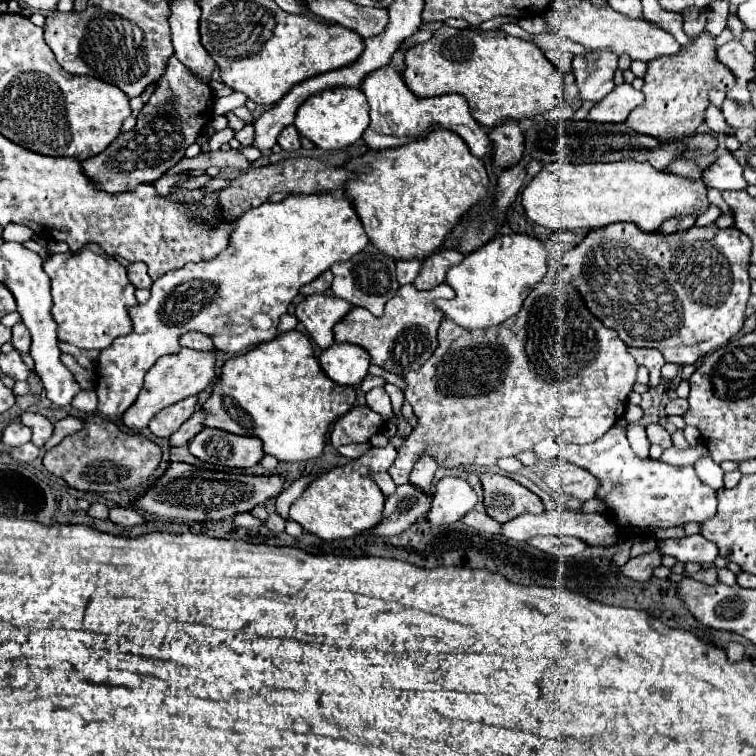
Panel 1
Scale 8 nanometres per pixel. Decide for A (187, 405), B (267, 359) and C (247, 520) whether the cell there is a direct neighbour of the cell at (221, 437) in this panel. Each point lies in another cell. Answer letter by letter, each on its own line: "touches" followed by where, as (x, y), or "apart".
A: apart
B: touches (239, 434)
C: apart

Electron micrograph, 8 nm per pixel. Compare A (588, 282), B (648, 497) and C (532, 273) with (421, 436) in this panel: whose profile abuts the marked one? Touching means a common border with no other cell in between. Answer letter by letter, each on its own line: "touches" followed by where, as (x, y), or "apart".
A: touches (591, 311)
B: touches (593, 441)
C: touches (492, 326)

